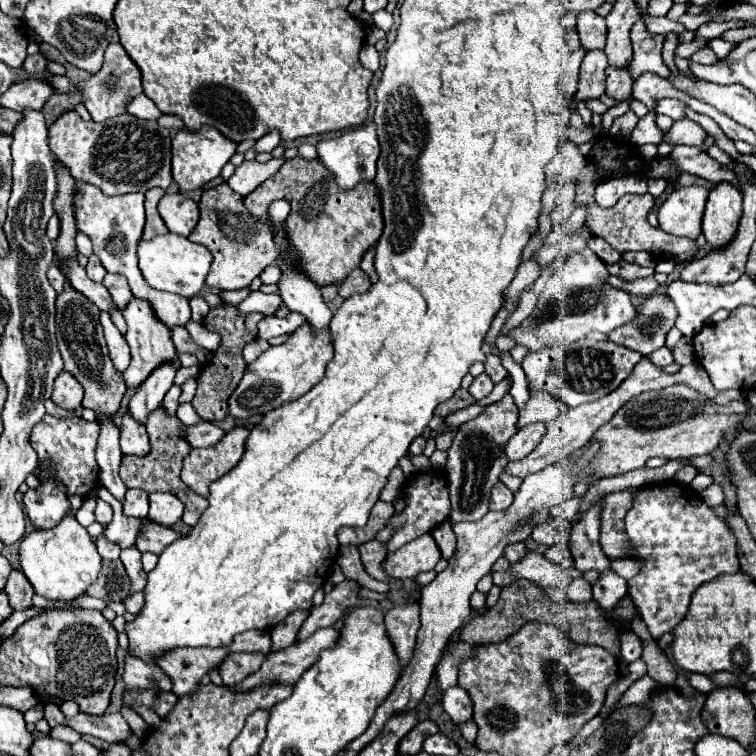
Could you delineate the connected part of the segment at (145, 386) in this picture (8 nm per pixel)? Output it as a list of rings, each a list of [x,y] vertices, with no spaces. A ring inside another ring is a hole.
[[[164,362],[156,370],[152,370],[152,374],[136,388],[134,396],[130,398],[128,410],[130,410],[130,414],[134,414],[134,418],[138,422],[144,424],[146,416],[152,410],[156,410],[156,406],[160,406],[162,398],[174,384],[174,376],[176,376],[174,362]]]

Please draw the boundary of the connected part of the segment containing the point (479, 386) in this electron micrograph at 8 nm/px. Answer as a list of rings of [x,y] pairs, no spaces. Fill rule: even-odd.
[[[480,374],[478,378],[474,378],[474,382],[472,382],[472,386],[468,388],[468,392],[470,392],[476,400],[482,400],[482,398],[486,398],[486,396],[492,392],[492,388],[494,388],[494,382],[492,382],[486,374]]]

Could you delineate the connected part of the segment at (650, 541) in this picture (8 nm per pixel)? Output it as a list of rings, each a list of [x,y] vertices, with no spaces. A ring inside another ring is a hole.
[[[680,482],[644,486],[636,492],[624,522],[628,540],[634,544],[634,558],[644,560],[642,570],[628,580],[628,596],[654,640],[670,632],[684,618],[690,596],[702,582],[740,568],[732,530],[692,488]]]

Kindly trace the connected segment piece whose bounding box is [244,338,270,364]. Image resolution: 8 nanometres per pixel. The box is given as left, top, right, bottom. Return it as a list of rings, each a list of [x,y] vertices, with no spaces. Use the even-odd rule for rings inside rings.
[[[256,338],[254,342],[250,342],[250,344],[244,348],[244,358],[246,358],[246,362],[248,362],[248,364],[254,362],[268,346],[270,346],[270,344],[268,344],[266,340],[260,340],[260,338]]]

